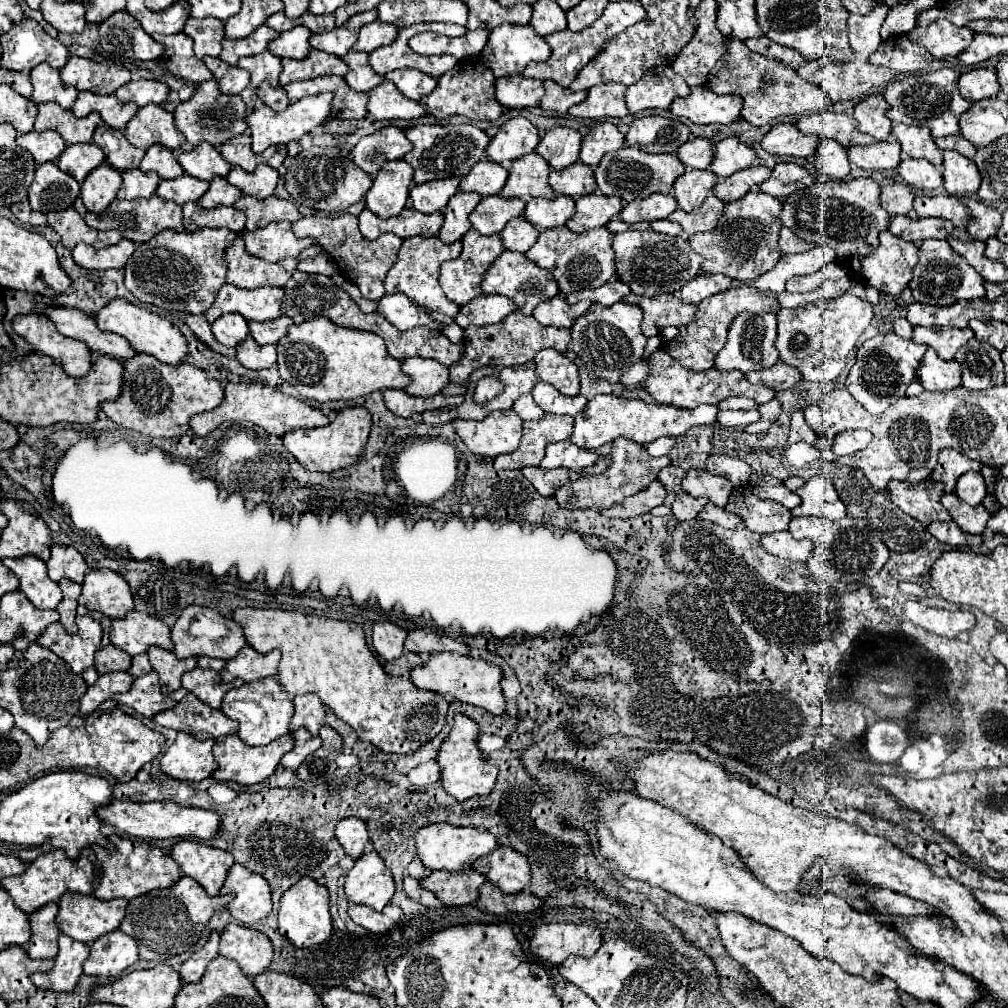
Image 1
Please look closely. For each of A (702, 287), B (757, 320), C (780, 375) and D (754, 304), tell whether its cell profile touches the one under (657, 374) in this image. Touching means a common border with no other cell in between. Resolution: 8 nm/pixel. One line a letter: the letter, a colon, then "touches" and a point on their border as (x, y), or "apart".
A: apart
B: touches (730, 369)
C: touches (759, 385)
D: touches (682, 365)

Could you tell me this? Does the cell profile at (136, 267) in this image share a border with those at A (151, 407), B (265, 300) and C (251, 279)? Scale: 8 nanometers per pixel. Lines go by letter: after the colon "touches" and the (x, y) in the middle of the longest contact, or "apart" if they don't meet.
A: apart
B: touches (215, 297)
C: touches (226, 259)

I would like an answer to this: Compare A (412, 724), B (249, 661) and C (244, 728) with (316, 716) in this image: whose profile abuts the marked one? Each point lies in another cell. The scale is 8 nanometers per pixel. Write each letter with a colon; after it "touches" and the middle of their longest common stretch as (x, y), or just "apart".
A: touches (313, 693)
B: apart
C: touches (292, 715)

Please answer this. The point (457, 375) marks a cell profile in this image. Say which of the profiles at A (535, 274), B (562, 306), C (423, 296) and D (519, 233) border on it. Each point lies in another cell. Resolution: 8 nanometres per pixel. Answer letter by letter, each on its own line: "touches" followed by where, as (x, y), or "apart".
A: touches (523, 313)
B: touches (548, 325)
C: apart
D: apart

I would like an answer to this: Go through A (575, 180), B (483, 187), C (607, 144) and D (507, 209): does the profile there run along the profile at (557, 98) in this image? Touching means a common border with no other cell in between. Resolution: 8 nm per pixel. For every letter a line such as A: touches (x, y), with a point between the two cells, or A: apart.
A: apart
B: apart
C: apart
D: apart

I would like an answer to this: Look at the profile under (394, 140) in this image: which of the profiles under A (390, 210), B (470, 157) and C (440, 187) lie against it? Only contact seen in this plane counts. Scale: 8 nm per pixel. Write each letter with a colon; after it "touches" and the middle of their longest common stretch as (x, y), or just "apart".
A: touches (383, 164)
B: touches (409, 141)
C: apart

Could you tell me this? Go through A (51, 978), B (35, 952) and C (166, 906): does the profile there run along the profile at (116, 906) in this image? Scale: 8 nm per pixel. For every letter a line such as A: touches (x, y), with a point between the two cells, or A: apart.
A: touches (74, 939)
B: touches (55, 918)
C: touches (124, 915)

